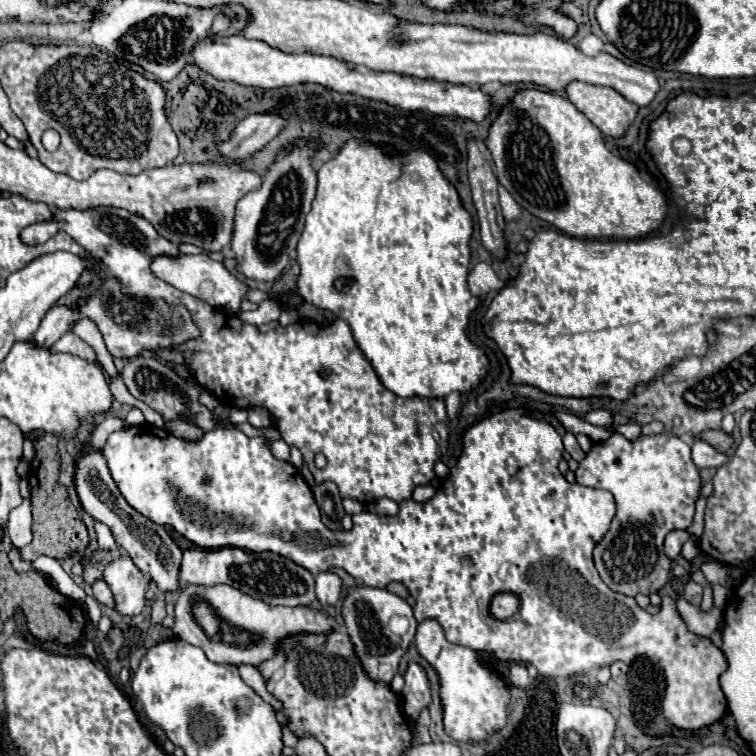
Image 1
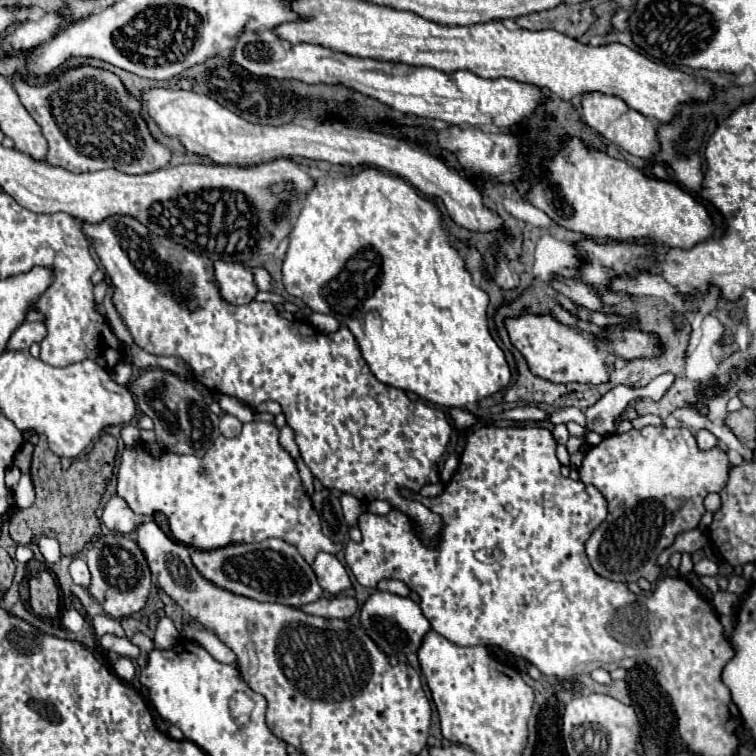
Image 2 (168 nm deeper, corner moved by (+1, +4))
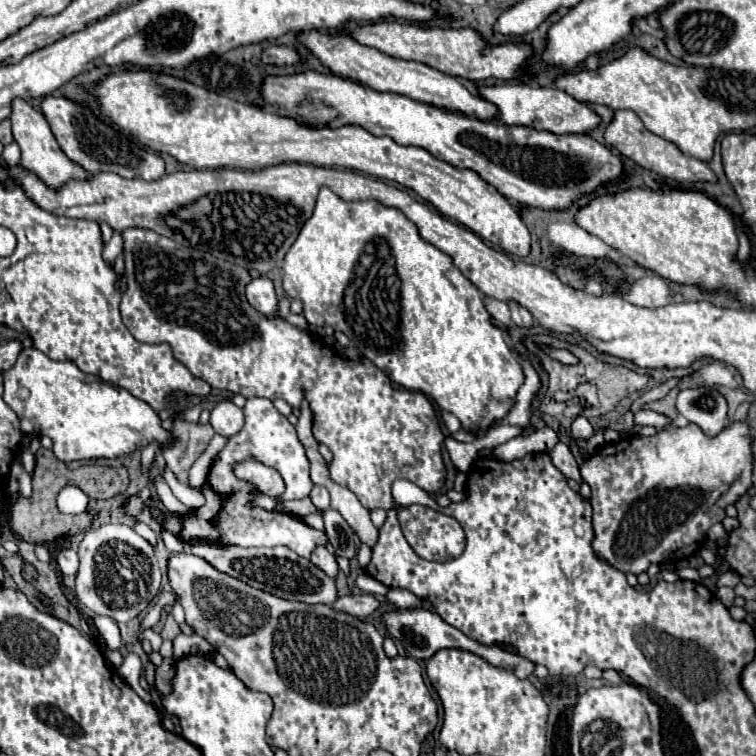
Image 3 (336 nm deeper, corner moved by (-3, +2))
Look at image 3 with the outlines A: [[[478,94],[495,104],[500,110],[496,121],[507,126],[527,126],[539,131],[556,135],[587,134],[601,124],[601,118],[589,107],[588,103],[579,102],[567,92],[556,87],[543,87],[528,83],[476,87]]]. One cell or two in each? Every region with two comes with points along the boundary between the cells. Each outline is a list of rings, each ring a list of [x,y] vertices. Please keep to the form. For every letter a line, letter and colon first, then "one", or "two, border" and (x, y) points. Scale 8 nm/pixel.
A: one

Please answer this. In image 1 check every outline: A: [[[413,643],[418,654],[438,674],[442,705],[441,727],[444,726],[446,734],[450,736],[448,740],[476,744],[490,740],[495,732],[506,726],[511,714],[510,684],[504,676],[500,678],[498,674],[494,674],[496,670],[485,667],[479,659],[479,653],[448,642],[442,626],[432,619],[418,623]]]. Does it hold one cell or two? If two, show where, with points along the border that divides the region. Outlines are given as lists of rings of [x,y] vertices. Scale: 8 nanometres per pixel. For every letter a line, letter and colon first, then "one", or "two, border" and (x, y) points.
A: one

